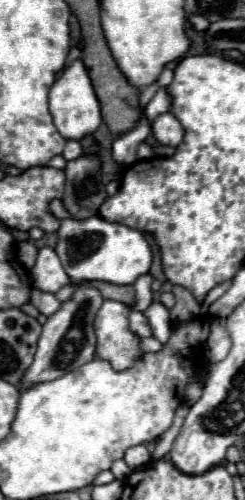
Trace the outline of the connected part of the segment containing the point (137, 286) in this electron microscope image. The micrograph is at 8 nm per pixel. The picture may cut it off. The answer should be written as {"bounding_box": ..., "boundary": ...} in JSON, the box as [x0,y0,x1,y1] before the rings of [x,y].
{"bounding_box":[134,274,152,310],"boundary":[[[144,274],[144,276],[140,276],[136,282],[134,282],[134,290],[136,290],[136,304],[134,304],[134,308],[136,310],[146,310],[148,306],[150,306],[150,302],[152,302],[152,276],[150,274]]]}

